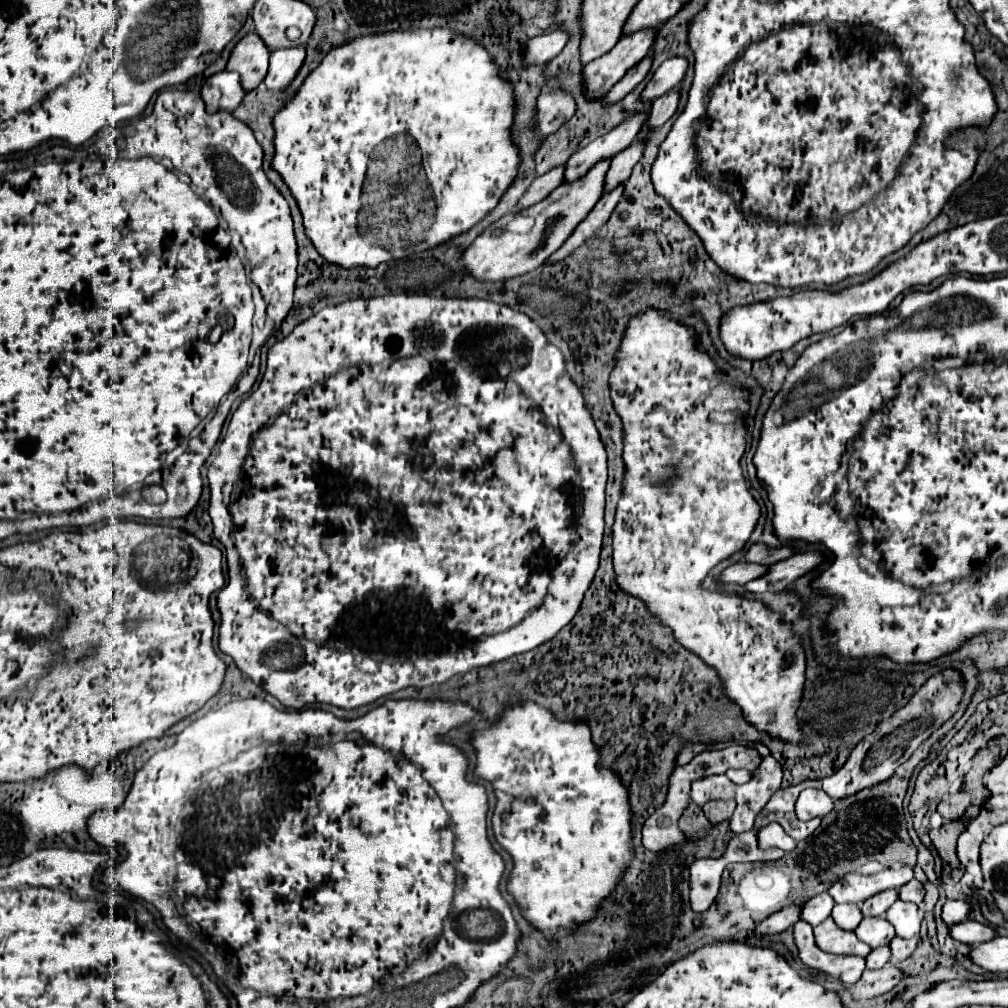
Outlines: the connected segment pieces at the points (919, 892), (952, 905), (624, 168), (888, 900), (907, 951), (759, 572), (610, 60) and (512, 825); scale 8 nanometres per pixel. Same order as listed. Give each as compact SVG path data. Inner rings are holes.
M916 878L910 880L908 884L904 884L900 890L900 900L906 900L906 902L914 902L914 904L920 904L924 900L924 884L918 882Z
M948 900L942 908L942 920L952 926L952 924L958 924L960 920L968 920L970 912L972 912L970 902L966 902L966 900Z
M638 138L624 152L618 152L612 158L612 166L610 166L608 174L606 174L606 186L604 186L606 192L614 190L618 184L622 184L622 182L628 180L632 168L640 160L640 156L644 156L644 142L646 142L646 138Z
M884 890L866 902L862 902L862 914L864 916L886 916L886 910L898 900L896 890Z
M914 936L914 938L910 938L910 940L906 940L906 938L894 938L892 942L890 942L890 948L892 948L892 956L896 958L896 960L906 960L914 950L916 950L916 946L918 946L918 936Z
M738 562L738 564L732 564L730 568L726 568L722 572L722 582L726 584L748 584L760 576L764 576L768 572L768 566L764 564L752 564L752 562Z
M656 28L638 30L630 36L624 36L612 52L592 60L584 66L584 80L588 96L604 96L612 84L616 84L632 66L636 66L650 50L652 40L656 40Z
M516 798L516 802L512 804L512 812L502 820L502 832L506 838L514 838L518 832L536 826L540 818L542 818L542 808L536 800L526 802L522 798Z

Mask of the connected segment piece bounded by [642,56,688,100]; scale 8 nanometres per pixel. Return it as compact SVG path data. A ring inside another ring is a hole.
M670 58L666 60L652 76L652 80L648 82L646 90L642 92L644 100L656 100L658 96L662 96L664 92L672 90L676 84L680 84L680 80L684 78L688 70L688 60L686 58Z

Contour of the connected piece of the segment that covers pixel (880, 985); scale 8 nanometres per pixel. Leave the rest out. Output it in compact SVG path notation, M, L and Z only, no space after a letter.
M884 966L882 970L866 970L862 978L854 984L852 996L854 1000L874 998L874 996L890 992L902 980L904 980L904 972L896 966Z

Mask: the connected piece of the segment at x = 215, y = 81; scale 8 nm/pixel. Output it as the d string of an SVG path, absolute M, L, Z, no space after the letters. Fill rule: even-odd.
M228 70L212 74L202 86L202 100L206 102L208 112L234 112L240 106L244 94L246 90L240 84L240 74Z

